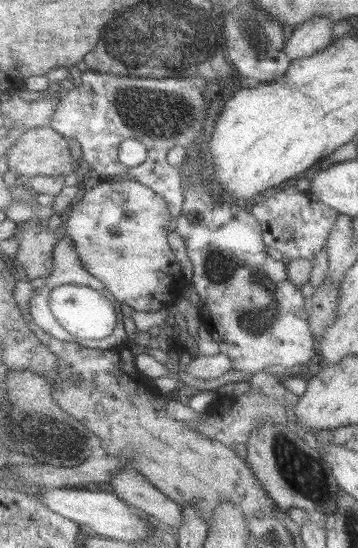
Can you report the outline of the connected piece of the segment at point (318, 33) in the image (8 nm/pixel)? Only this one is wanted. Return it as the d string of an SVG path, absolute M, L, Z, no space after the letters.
M316 16L293 30L286 44L286 53L291 61L310 57L329 46L334 37L336 22L328 16Z

